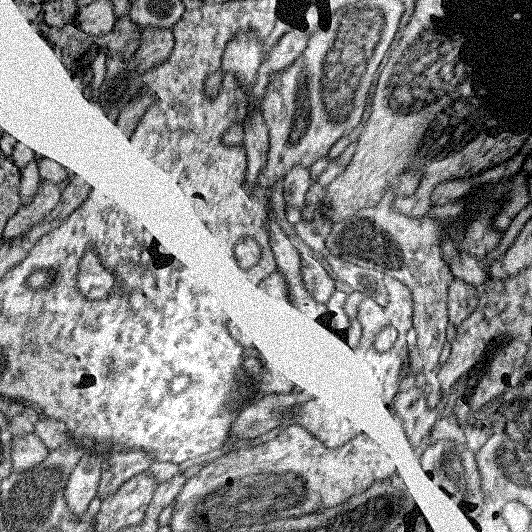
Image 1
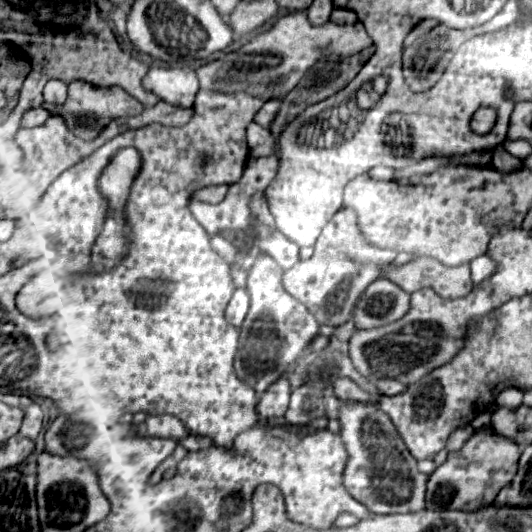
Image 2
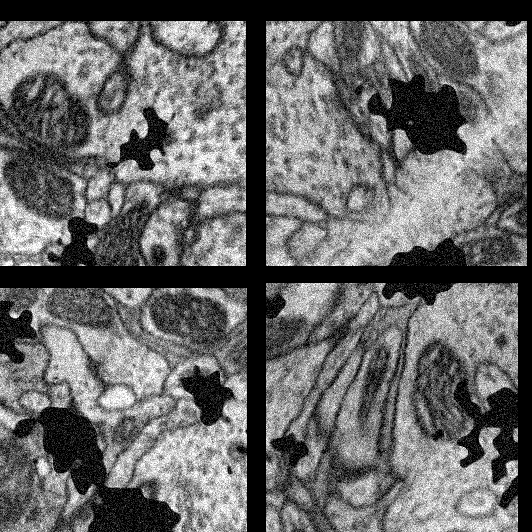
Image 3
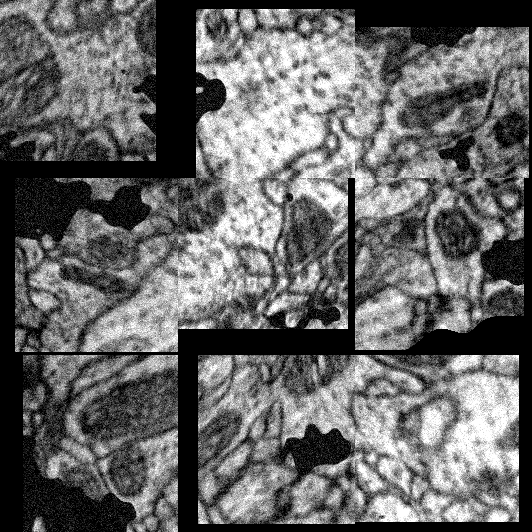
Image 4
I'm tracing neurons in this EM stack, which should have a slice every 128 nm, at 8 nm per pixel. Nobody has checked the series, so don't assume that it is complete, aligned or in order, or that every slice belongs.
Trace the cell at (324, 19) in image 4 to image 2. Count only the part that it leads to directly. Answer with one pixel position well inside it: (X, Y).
(519, 150)

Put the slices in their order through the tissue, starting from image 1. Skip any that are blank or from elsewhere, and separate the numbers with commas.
1, 3, 2, 4

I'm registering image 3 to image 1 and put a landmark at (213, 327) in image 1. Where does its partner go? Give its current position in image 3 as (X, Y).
(293, 50)

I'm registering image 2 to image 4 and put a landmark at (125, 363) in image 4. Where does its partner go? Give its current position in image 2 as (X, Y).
(410, 294)

